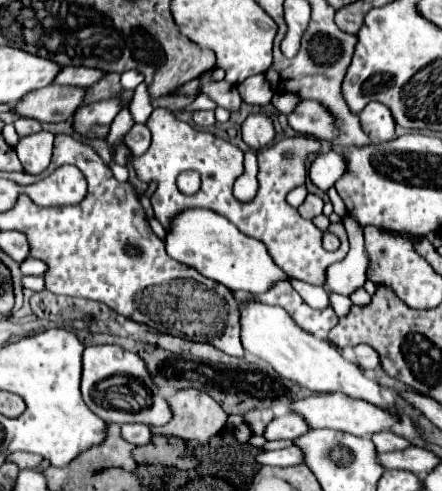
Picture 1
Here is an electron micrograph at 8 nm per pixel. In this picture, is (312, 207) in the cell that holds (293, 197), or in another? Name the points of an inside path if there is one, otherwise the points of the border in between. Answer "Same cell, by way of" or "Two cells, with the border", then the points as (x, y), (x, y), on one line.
Two cells, with the border (298, 210), (298, 207), (302, 205), (302, 203), (306, 200), (307, 194), (309, 194)

